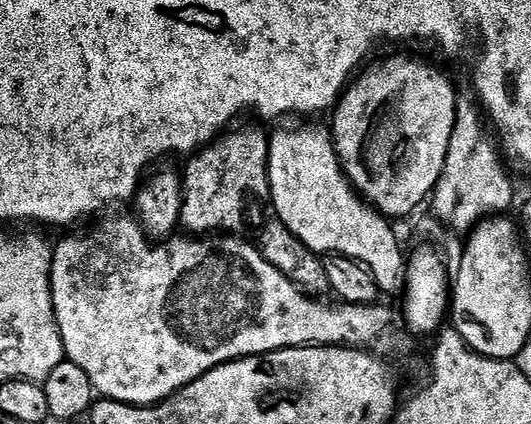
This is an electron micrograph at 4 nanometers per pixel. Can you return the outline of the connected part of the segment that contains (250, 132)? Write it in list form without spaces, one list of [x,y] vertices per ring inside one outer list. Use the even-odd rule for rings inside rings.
[[[243,128],[240,132],[231,130],[214,144],[198,153],[196,164],[191,164],[183,176],[183,218],[182,227],[191,234],[235,234],[243,224],[250,196],[265,197],[272,191],[270,176],[271,142],[268,133],[259,128]]]

